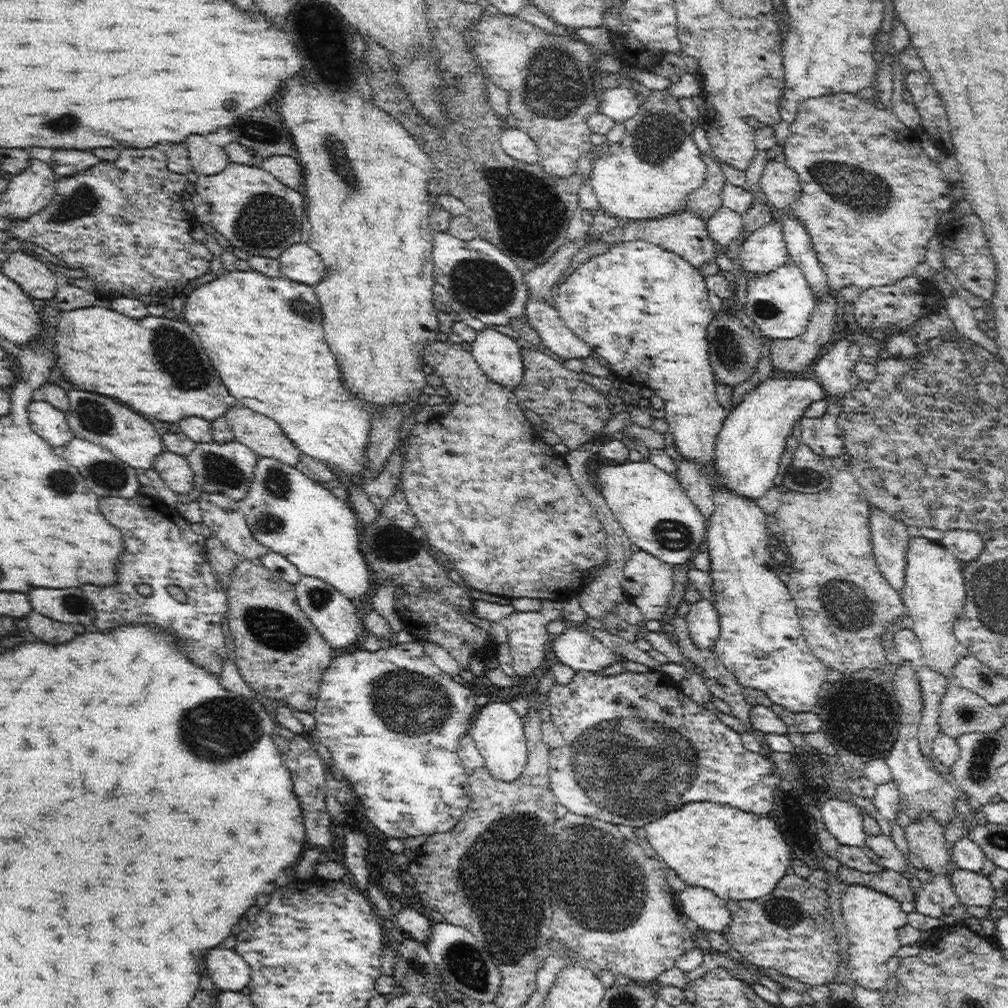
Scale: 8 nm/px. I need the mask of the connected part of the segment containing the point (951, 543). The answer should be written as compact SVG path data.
M964 529L944 531L944 536L939 543L950 550L962 563L974 560L985 545L982 534Z

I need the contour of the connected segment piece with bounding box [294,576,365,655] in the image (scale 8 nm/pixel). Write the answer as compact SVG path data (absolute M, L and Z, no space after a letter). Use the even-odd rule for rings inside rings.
M307 576L301 577L298 584L294 585L296 593L296 603L306 618L316 629L316 635L325 643L328 643L335 655L346 654L346 649L350 644L360 643L362 635L365 633L362 625L362 617L356 612L356 604L336 591L328 584L320 583L320 580L314 580Z

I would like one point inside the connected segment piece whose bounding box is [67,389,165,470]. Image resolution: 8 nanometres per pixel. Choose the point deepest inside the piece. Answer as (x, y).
(131, 438)

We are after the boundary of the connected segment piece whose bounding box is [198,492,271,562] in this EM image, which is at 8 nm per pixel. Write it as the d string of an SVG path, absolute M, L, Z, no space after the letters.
M203 492L198 501L201 520L212 531L211 536L218 539L224 548L244 560L257 562L271 551L254 538L243 513L229 496L220 492Z

